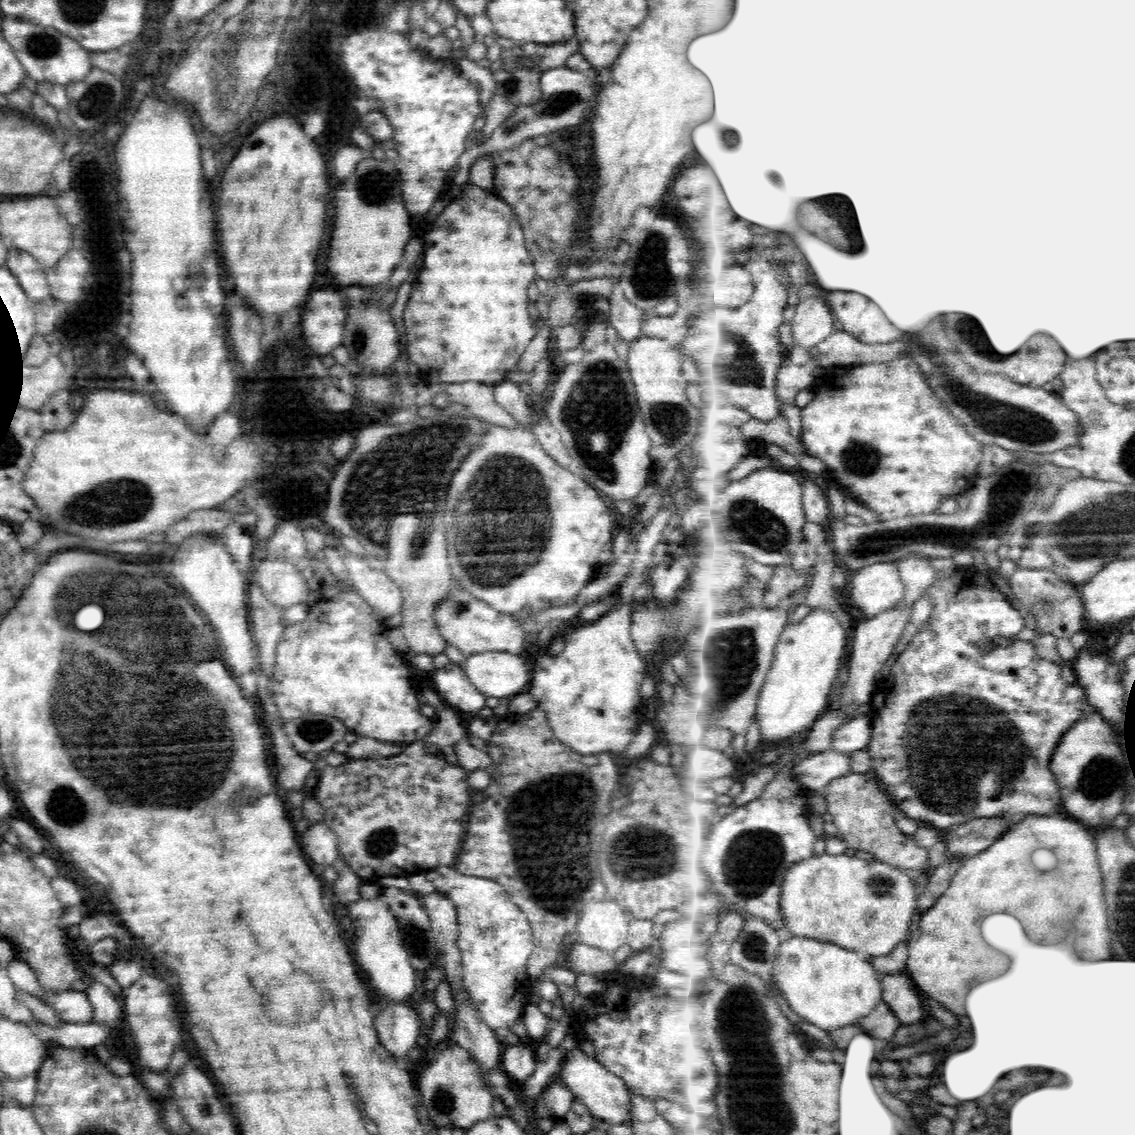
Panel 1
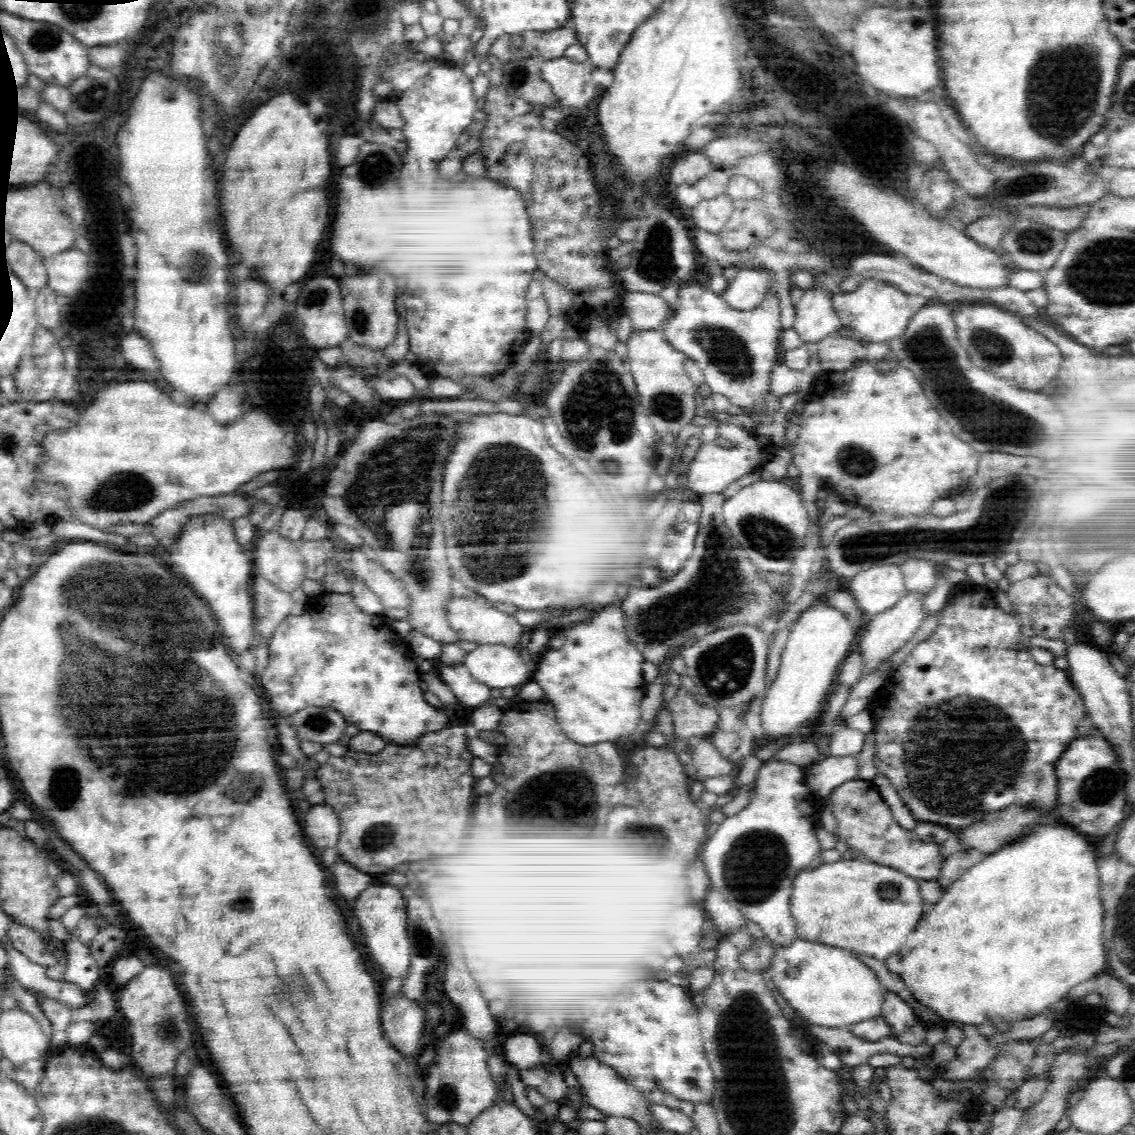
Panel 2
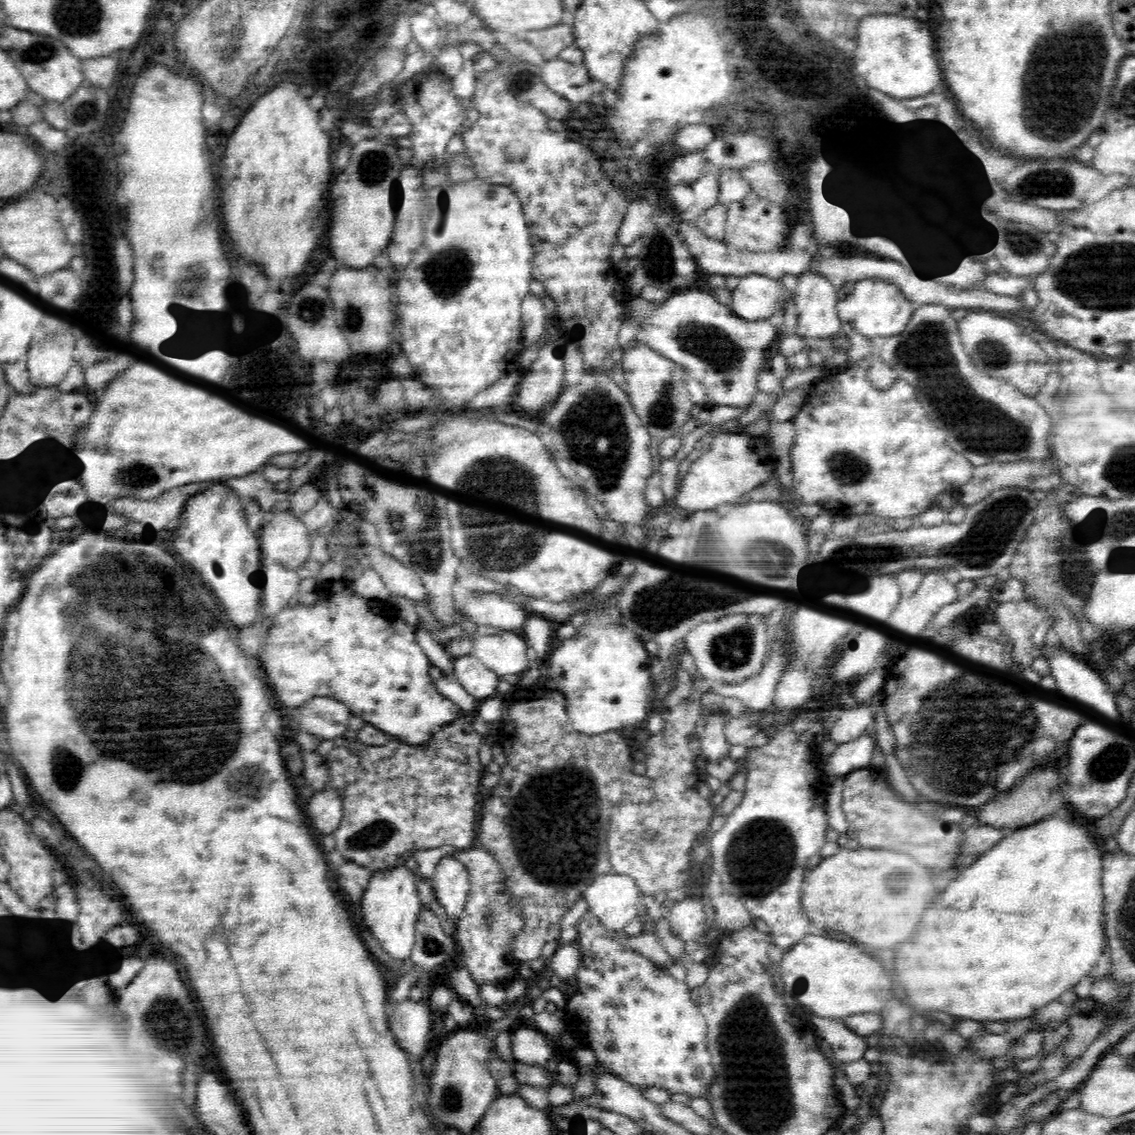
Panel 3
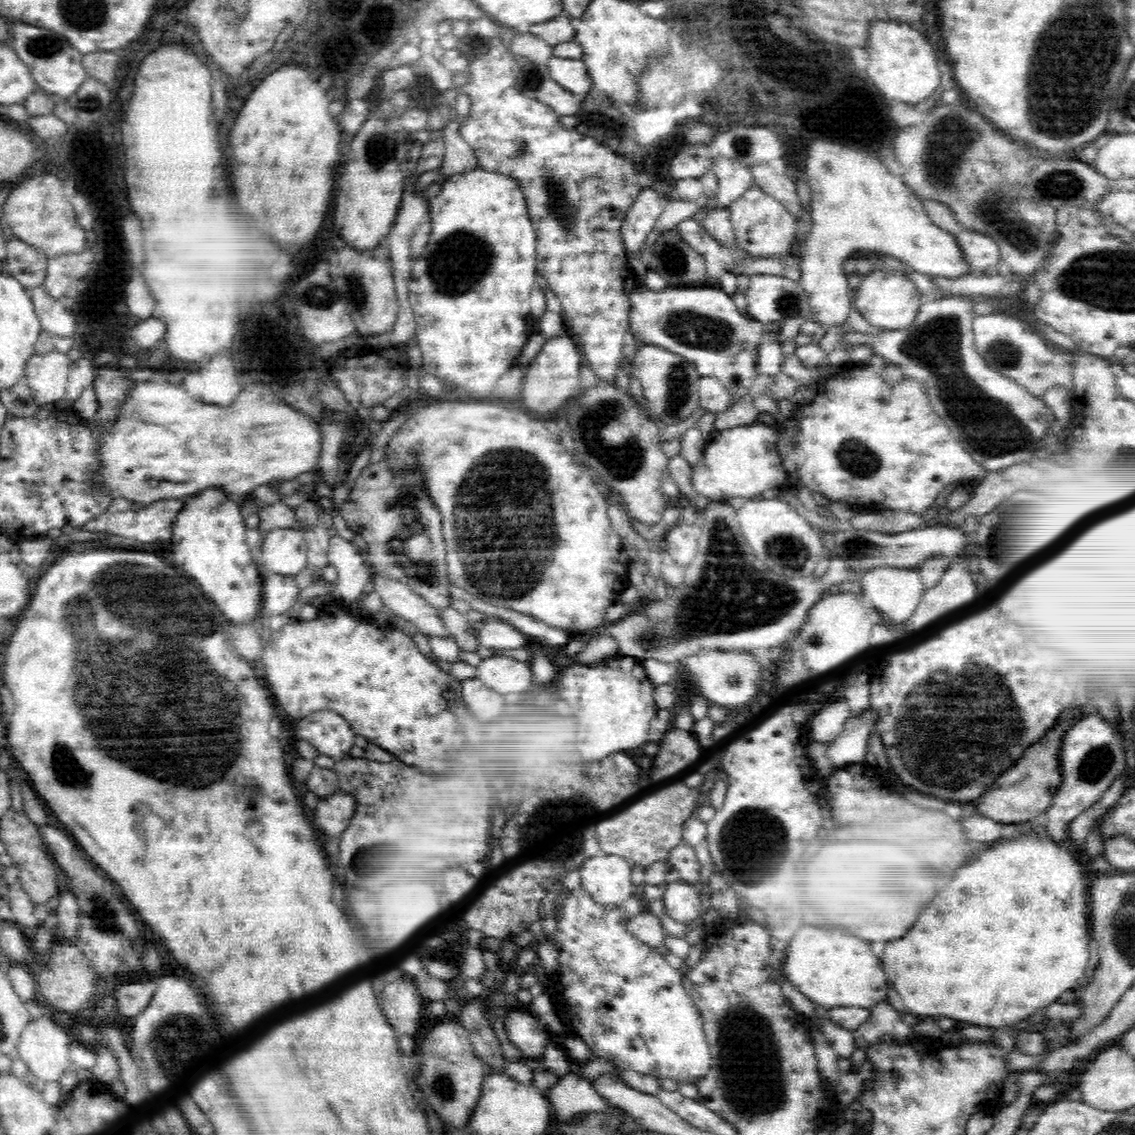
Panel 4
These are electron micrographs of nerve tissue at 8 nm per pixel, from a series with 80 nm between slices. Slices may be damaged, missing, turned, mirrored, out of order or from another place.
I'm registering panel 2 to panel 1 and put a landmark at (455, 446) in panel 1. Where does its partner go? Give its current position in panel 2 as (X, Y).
(455, 438)

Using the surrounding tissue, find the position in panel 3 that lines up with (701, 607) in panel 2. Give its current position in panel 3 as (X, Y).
(709, 588)

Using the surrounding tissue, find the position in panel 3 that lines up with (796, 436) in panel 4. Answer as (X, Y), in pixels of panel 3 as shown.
(785, 439)

